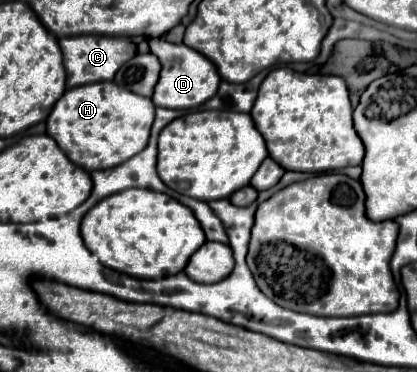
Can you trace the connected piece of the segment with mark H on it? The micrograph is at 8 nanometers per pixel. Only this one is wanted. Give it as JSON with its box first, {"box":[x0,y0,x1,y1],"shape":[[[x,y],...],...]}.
{"box":[47,81,155,171],"shape":[[[101,81],[67,89],[47,117],[47,133],[85,171],[111,169],[145,149],[153,117],[155,103],[151,99],[133,95],[113,81]]]}

